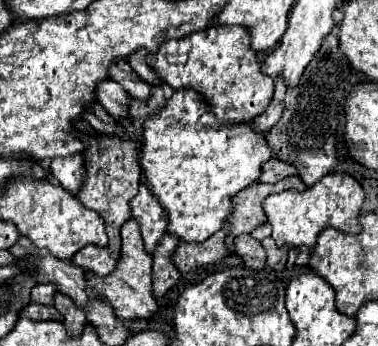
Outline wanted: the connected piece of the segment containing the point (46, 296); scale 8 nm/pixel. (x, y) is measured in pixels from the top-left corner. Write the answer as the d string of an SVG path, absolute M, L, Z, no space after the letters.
M40 283L36 289L32 289L32 301L34 303L42 303L42 305L54 305L54 295L56 295L56 287L54 285L44 285Z

